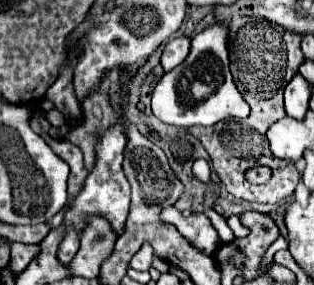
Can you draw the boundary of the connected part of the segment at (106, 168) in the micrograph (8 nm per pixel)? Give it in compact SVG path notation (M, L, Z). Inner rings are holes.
M114 126L114 128L108 128L106 132L100 132L102 136L98 136L98 158L96 158L96 166L94 170L86 176L86 182L84 182L84 190L78 194L78 198L74 200L74 204L70 206L70 210L66 212L64 216L64 224L68 228L68 234L66 238L62 240L60 244L60 250L58 250L58 258L68 264L76 252L78 252L78 246L80 240L78 240L78 234L80 234L80 228L84 226L84 216L86 214L98 214L98 216L104 216L112 228L122 234L124 232L124 222L126 222L126 216L128 216L128 206L131 201L131 187L122 172L122 152L124 152L124 146L126 146L126 134L124 134L124 128L120 126Z

